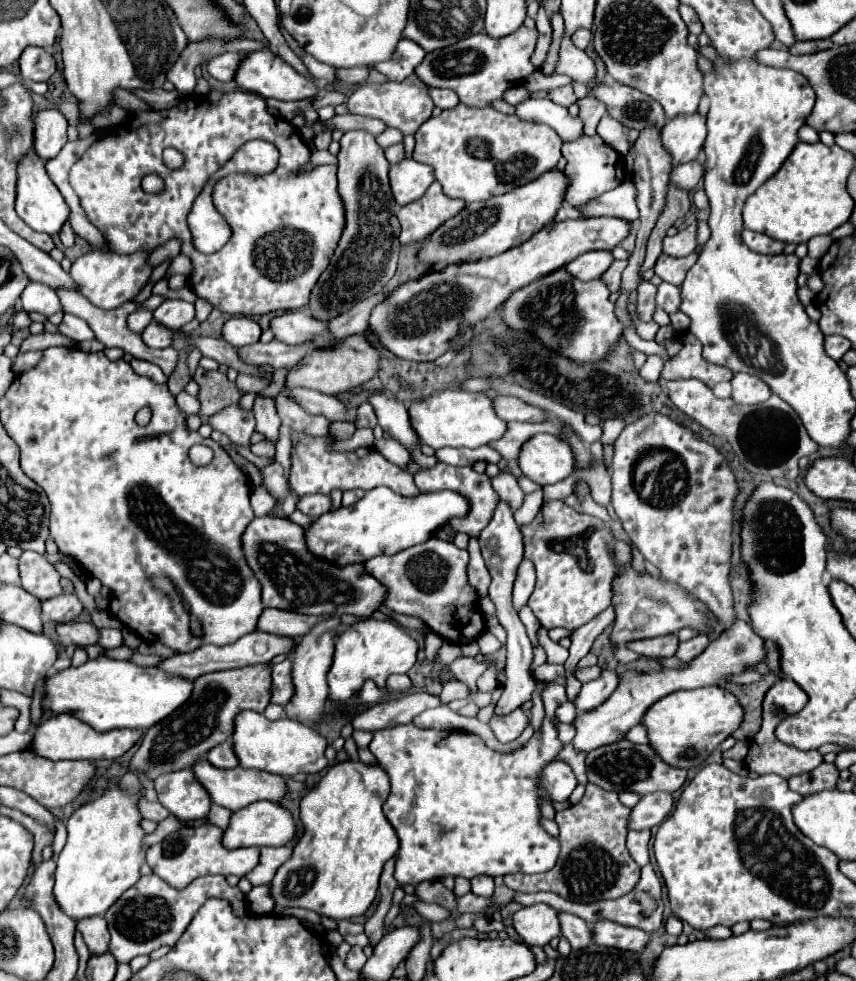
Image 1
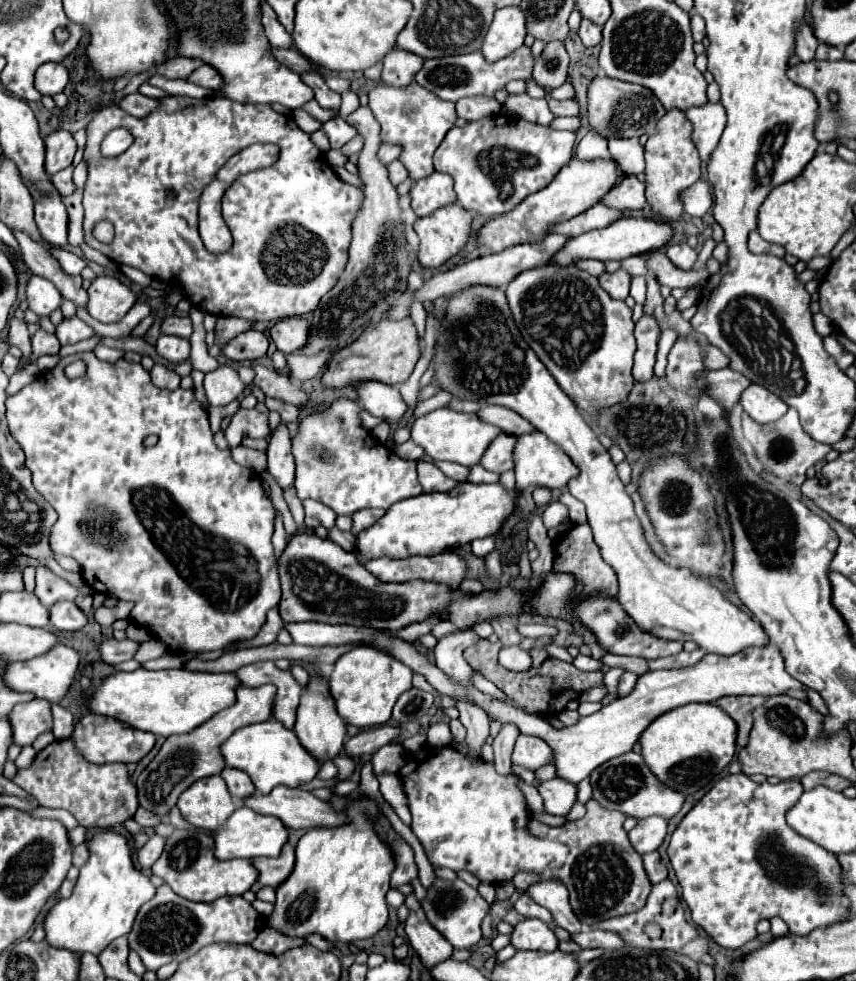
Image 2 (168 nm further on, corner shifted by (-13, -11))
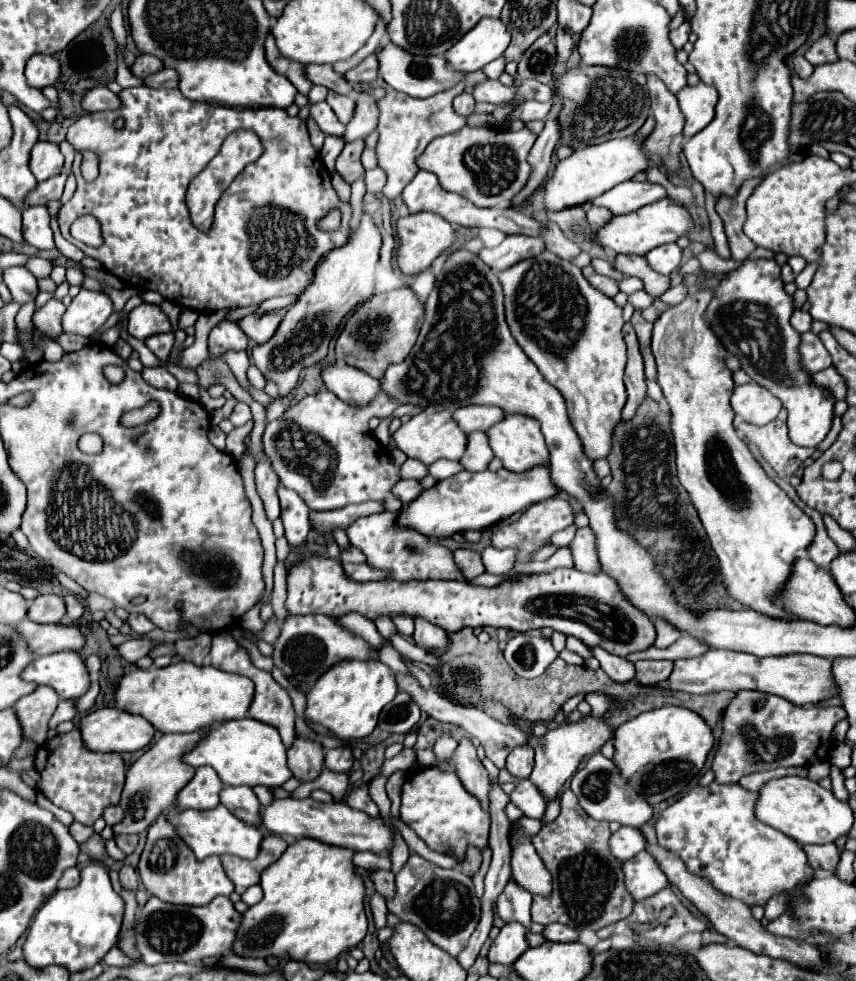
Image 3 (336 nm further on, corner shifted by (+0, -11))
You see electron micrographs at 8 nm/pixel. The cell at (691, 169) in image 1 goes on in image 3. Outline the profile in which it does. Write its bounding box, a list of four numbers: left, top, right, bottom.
[592,181,666,215]

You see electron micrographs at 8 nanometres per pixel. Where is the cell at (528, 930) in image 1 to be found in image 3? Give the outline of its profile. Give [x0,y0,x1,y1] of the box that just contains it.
[488,923,528,965]

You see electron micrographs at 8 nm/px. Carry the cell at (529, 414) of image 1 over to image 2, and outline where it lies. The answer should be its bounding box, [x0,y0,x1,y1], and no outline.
[477,405,537,435]

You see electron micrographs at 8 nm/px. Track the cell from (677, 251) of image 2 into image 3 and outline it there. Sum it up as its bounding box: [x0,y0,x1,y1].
[644,243,682,275]

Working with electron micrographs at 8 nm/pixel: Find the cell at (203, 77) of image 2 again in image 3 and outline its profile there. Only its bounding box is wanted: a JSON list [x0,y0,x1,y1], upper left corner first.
[142,67,178,89]

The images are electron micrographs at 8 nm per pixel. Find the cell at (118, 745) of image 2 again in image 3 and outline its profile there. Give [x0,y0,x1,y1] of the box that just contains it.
[80,707,154,751]

